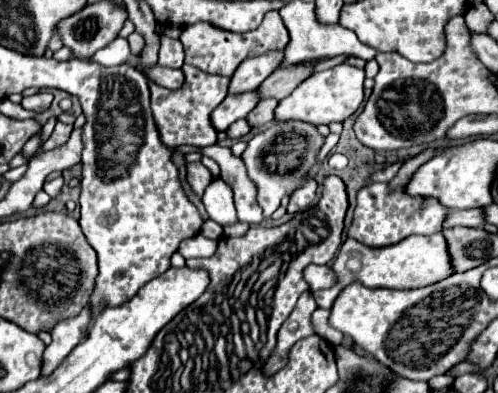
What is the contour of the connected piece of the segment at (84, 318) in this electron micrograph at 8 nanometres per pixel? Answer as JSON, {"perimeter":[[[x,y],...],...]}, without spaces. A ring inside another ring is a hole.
{"perimeter":[[[86,307],[78,317],[66,319],[52,329],[52,343],[42,357],[42,375],[48,377],[70,355],[70,351],[84,339],[84,329],[90,325],[90,309]]]}

